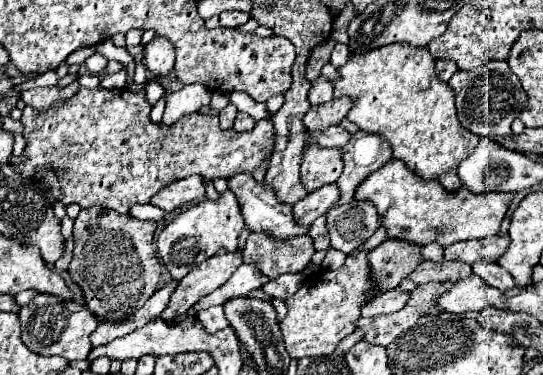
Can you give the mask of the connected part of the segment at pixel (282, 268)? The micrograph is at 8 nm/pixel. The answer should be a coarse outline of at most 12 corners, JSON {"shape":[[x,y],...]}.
{"shape":[[251,232],[243,262],[261,274],[301,272],[311,262],[307,234],[279,240]]}

